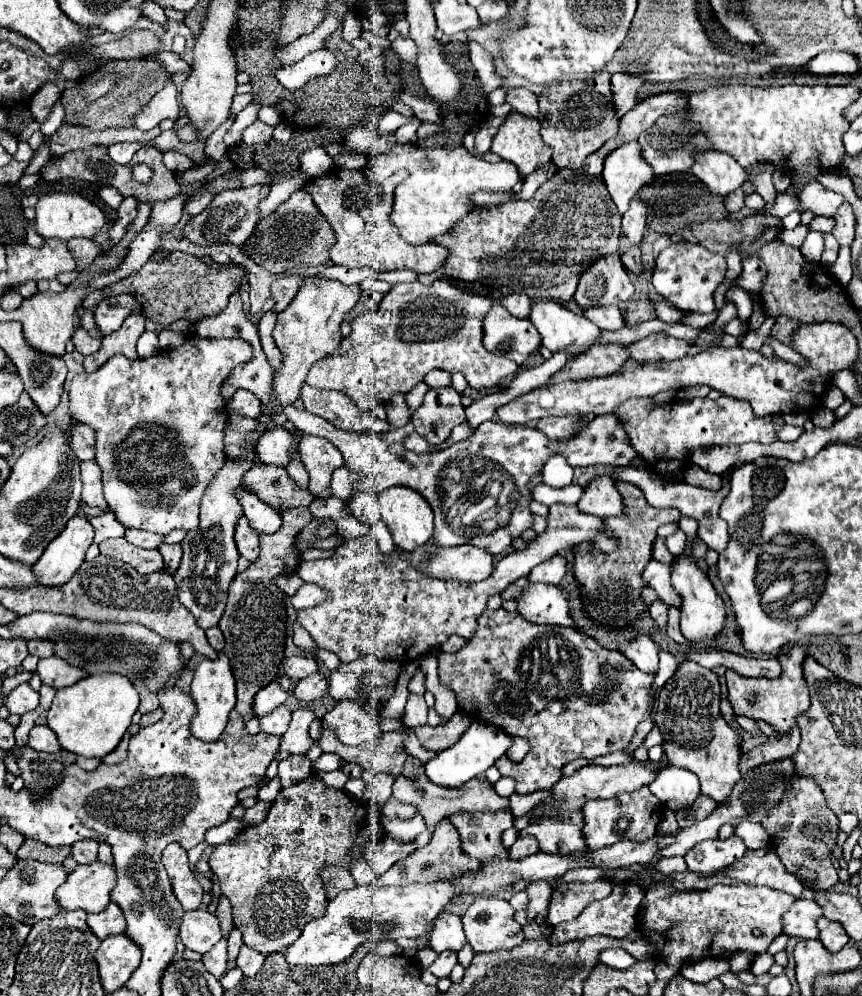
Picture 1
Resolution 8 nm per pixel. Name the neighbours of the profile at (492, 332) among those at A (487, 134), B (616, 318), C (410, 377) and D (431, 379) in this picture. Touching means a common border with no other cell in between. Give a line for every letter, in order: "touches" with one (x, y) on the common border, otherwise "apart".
A: apart
B: apart
C: touches (482, 332)
D: apart

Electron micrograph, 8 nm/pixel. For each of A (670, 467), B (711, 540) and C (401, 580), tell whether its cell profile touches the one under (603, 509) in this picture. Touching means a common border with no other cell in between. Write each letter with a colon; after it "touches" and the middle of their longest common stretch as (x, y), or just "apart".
A: apart
B: touches (609, 475)
C: touches (588, 512)

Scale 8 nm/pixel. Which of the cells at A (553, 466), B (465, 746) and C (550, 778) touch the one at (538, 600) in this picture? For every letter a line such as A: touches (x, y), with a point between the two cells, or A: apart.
A: apart
B: apart
C: touches (542, 624)

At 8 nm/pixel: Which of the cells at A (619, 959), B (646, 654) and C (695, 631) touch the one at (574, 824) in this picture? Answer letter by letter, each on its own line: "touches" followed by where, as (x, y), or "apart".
A: apart
B: apart
C: apart

